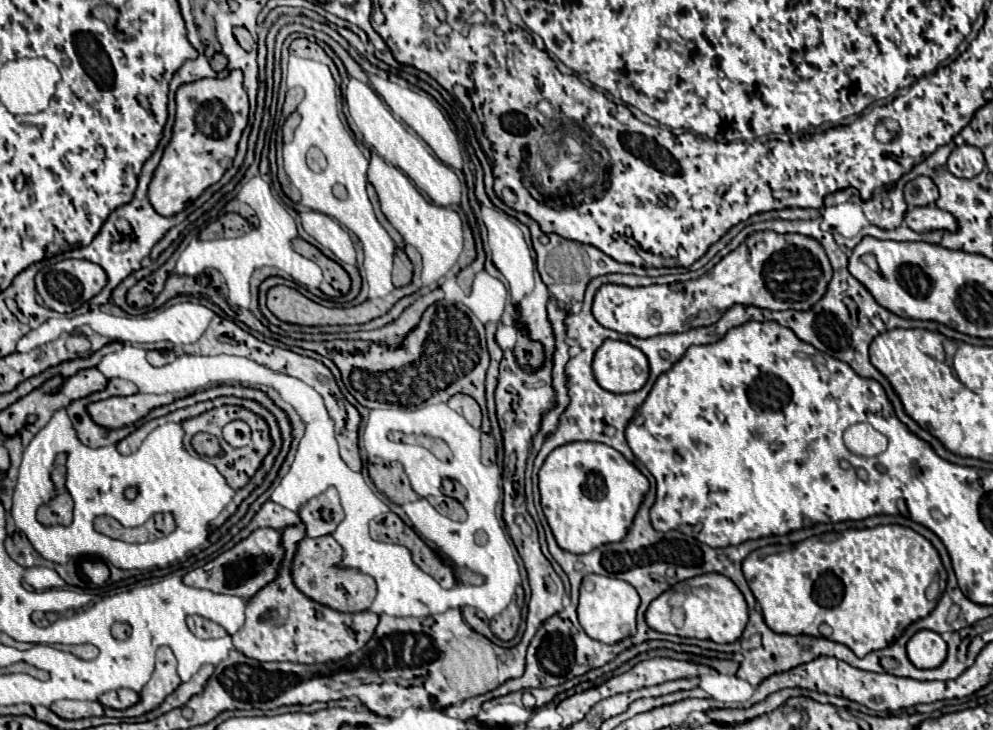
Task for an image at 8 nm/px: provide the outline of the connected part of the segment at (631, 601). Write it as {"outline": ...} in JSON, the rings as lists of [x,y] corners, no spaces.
{"outline":[[[586,575],[580,587],[580,605],[578,619],[582,629],[596,641],[602,643],[620,643],[626,637],[636,633],[636,611],[640,607],[640,597],[636,589],[620,579],[610,579],[602,575]]]}

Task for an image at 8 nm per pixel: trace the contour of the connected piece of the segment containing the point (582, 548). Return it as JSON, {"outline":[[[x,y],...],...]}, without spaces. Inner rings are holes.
{"outline":[[[570,443],[554,449],[538,479],[542,509],[558,545],[576,555],[622,541],[638,513],[638,503],[650,489],[648,479],[622,453],[604,443]]]}

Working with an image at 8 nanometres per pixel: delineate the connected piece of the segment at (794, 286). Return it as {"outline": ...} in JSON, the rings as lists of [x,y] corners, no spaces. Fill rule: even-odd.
{"outline":[[[764,231],[750,235],[736,251],[726,255],[712,271],[698,279],[632,289],[610,283],[602,285],[594,297],[592,313],[606,329],[648,339],[654,335],[682,333],[696,327],[714,325],[726,309],[734,305],[752,305],[770,311],[810,311],[810,307],[826,295],[830,279],[830,261],[816,239]],[[652,315],[660,315],[658,325],[650,321]]]}

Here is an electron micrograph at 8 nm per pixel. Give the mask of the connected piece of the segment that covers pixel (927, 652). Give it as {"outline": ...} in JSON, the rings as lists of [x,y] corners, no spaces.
{"outline":[[[918,631],[906,645],[908,659],[918,669],[936,669],[946,659],[946,643],[934,631]]]}

